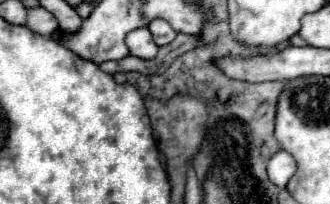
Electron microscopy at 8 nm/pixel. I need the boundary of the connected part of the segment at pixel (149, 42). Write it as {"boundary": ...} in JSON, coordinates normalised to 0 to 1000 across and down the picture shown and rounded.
{"boundary":[[[424,132],[412,152],[394,152],[382,172],[382,221],[394,240],[394,270],[430,279],[430,289],[461,289],[479,260],[479,221],[467,211],[448,132]]]}

